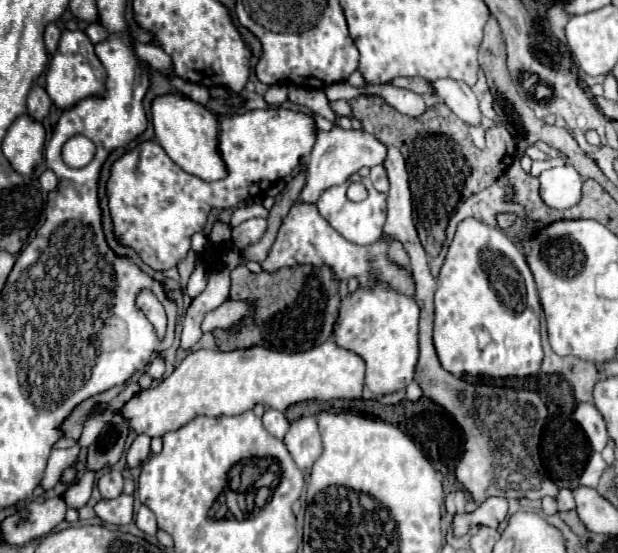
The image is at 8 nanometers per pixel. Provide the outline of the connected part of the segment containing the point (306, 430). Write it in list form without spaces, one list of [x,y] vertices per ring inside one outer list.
[[[316,415],[300,417],[290,425],[290,431],[284,437],[284,443],[300,469],[310,469],[320,457],[322,439],[316,423]]]

